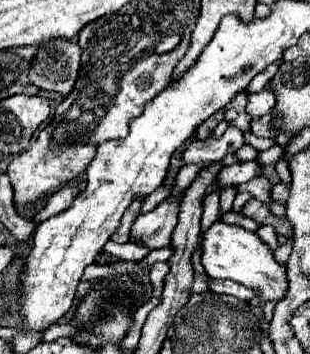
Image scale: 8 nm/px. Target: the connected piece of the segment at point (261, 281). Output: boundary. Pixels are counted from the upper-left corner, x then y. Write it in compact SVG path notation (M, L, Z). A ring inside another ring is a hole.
M216 221L206 233L202 241L202 265L206 273L214 279L230 279L248 289L254 289L262 301L282 301L288 291L288 275L286 265L280 265L270 247L252 231L246 231L240 225L226 225L224 221Z

